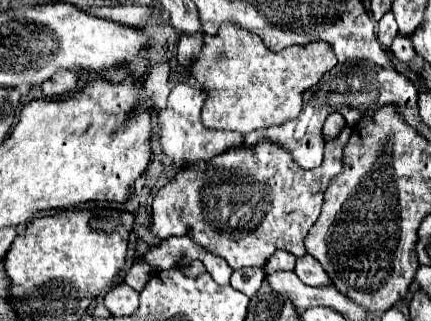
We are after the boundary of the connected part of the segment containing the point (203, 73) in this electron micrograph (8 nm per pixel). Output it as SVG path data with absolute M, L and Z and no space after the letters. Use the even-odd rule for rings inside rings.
M223 24L215 36L205 36L203 50L191 66L193 76L209 92L201 122L205 128L249 134L257 128L283 124L301 112L301 94L313 88L335 66L335 54L325 42L289 46L281 52L265 48L257 34L235 24Z

